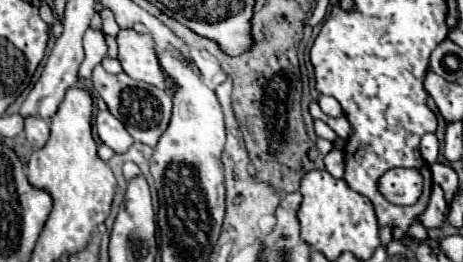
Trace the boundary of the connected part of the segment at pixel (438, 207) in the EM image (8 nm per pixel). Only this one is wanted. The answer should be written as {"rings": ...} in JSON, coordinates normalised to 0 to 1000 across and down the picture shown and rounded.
{"rings":[[[937,698],[922,786],[922,809],[914,824],[905,824],[905,847],[918,870],[952,870],[965,817],[965,763],[957,756],[957,718],[948,702]]]}

